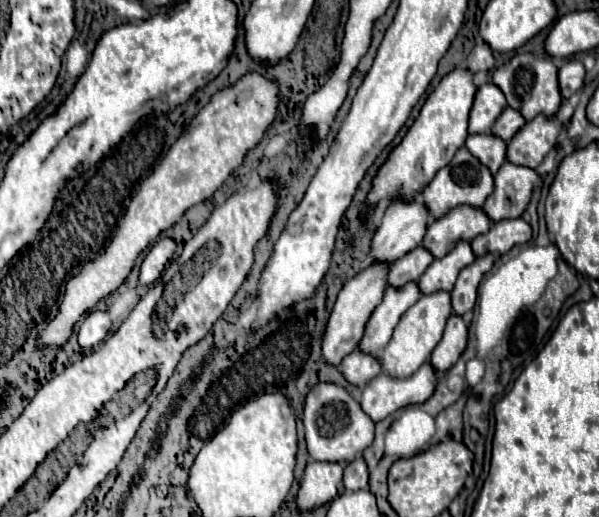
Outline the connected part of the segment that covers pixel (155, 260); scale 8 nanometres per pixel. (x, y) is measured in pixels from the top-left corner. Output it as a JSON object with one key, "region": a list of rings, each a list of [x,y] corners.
{"region":[[[160,238],[158,242],[154,242],[140,266],[140,284],[152,284],[154,280],[158,280],[164,266],[172,260],[174,252],[176,252],[176,240]]]}

